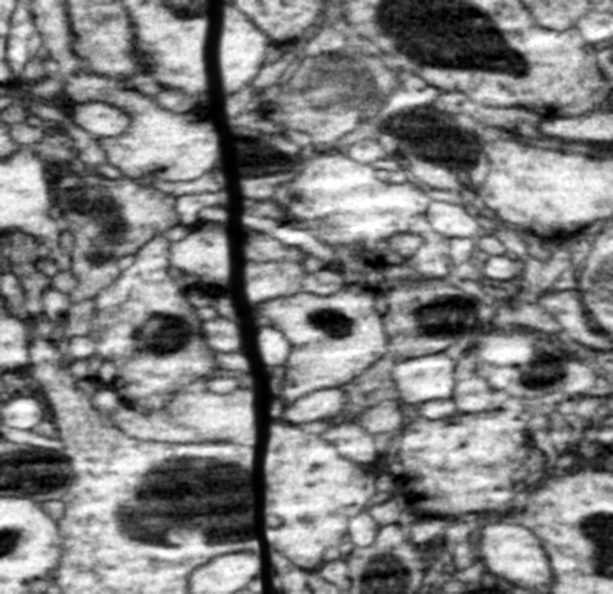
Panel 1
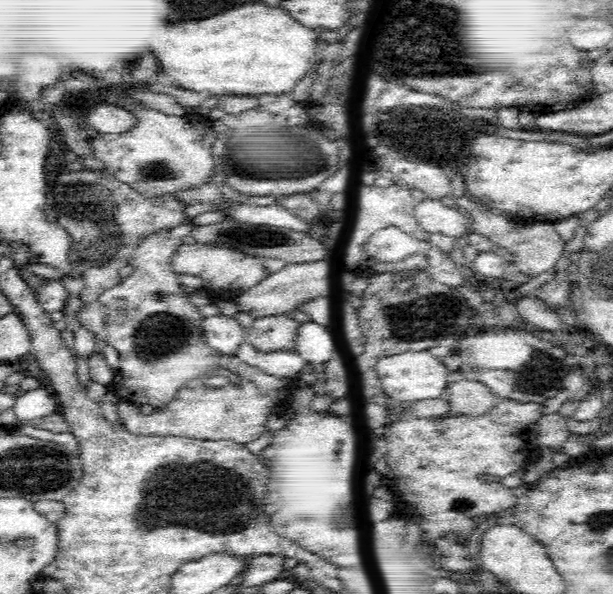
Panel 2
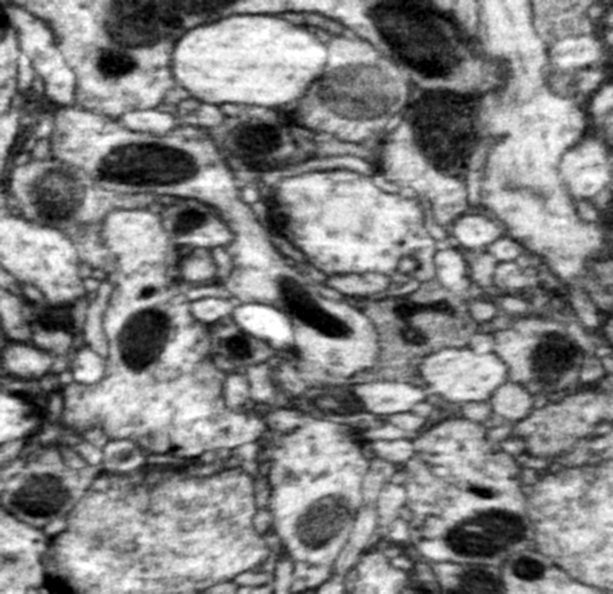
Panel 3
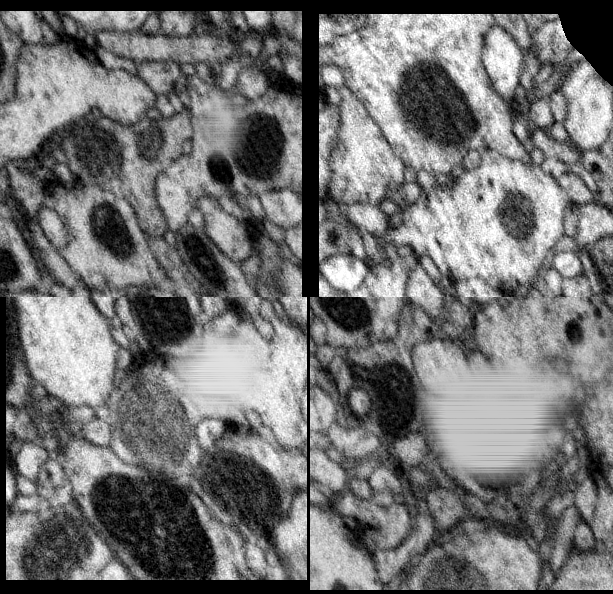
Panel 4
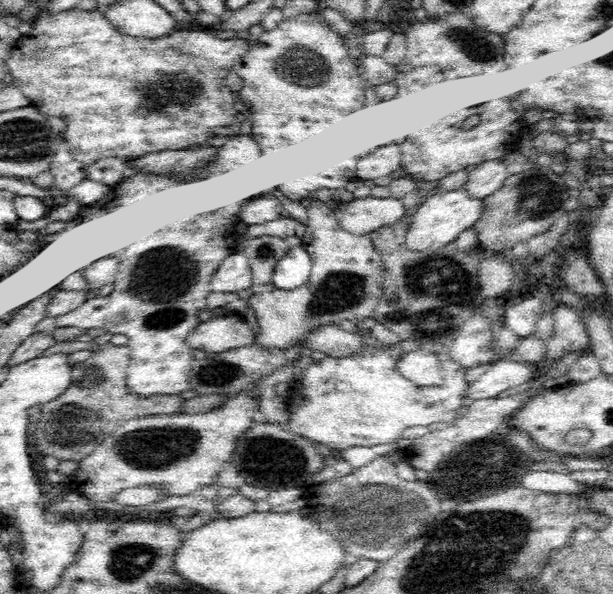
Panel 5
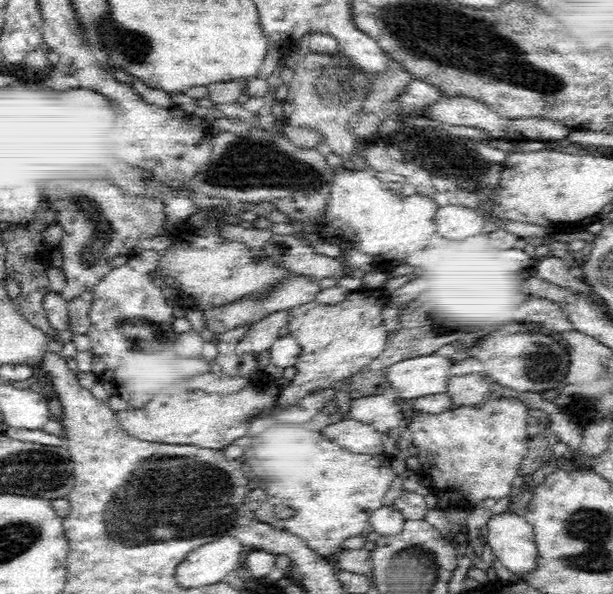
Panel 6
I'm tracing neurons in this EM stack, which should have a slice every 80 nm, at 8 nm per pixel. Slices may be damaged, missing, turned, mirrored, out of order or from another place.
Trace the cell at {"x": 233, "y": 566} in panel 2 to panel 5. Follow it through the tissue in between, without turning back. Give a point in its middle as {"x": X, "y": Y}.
{"x": 139, "y": 14}

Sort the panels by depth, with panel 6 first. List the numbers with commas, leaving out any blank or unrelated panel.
6, 1, 2, 4, 5, 3

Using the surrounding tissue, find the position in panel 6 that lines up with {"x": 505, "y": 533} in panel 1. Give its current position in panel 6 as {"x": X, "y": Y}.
{"x": 508, "y": 530}

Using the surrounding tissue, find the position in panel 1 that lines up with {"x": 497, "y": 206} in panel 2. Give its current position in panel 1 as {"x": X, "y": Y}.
{"x": 509, "y": 216}

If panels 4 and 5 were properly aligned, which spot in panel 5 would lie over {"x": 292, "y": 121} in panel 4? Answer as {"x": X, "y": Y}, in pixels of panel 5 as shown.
{"x": 159, "y": 236}

